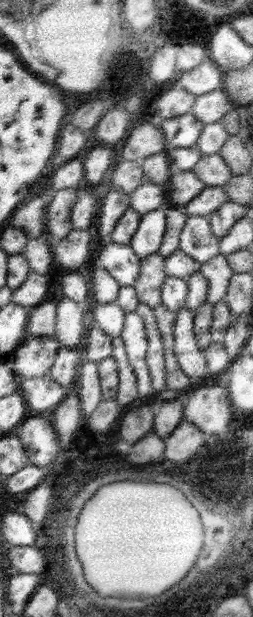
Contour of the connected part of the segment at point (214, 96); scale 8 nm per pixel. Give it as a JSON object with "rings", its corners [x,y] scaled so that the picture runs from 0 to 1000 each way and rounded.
{"rings":[[[874,143],[866,146],[806,151],[806,154],[775,156],[767,170],[747,180],[767,185],[798,199],[842,201],[870,198],[874,193],[909,178],[929,177],[929,169]]]}

